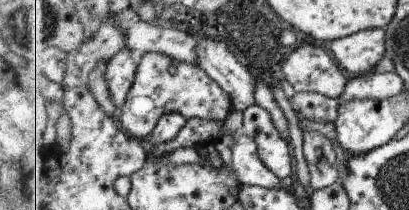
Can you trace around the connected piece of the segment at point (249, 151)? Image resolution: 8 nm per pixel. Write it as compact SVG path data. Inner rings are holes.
M237 130L231 134L234 139L232 146L232 168L243 185L256 185L267 190L281 189L281 180L269 170L259 157L258 146L251 136Z

